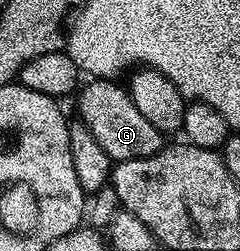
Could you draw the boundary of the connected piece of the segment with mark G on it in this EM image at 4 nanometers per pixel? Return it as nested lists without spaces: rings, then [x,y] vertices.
[[[113,78],[90,79],[89,85],[85,89],[82,87],[79,92],[79,119],[87,126],[87,130],[91,130],[91,134],[95,134],[95,142],[99,142],[103,150],[107,150],[109,159],[114,162],[154,156],[166,147],[166,137],[155,126],[151,126],[151,122],[147,122],[143,114],[139,114],[128,91],[122,85],[120,88],[117,82]]]

